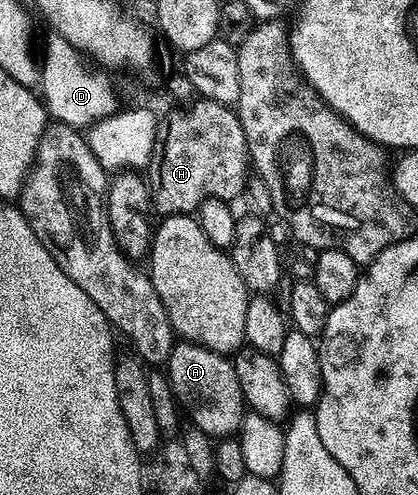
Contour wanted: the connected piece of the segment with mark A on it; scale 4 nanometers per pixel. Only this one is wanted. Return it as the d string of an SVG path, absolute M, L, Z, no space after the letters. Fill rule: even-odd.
M189 342L175 343L170 352L170 359L164 365L164 371L170 375L170 388L174 391L174 396L183 404L190 408L189 419L199 427L204 434L211 438L230 438L242 427L242 417L247 415L246 399L242 396L240 382L236 378L236 370L233 363L223 353L213 352L199 344Z

